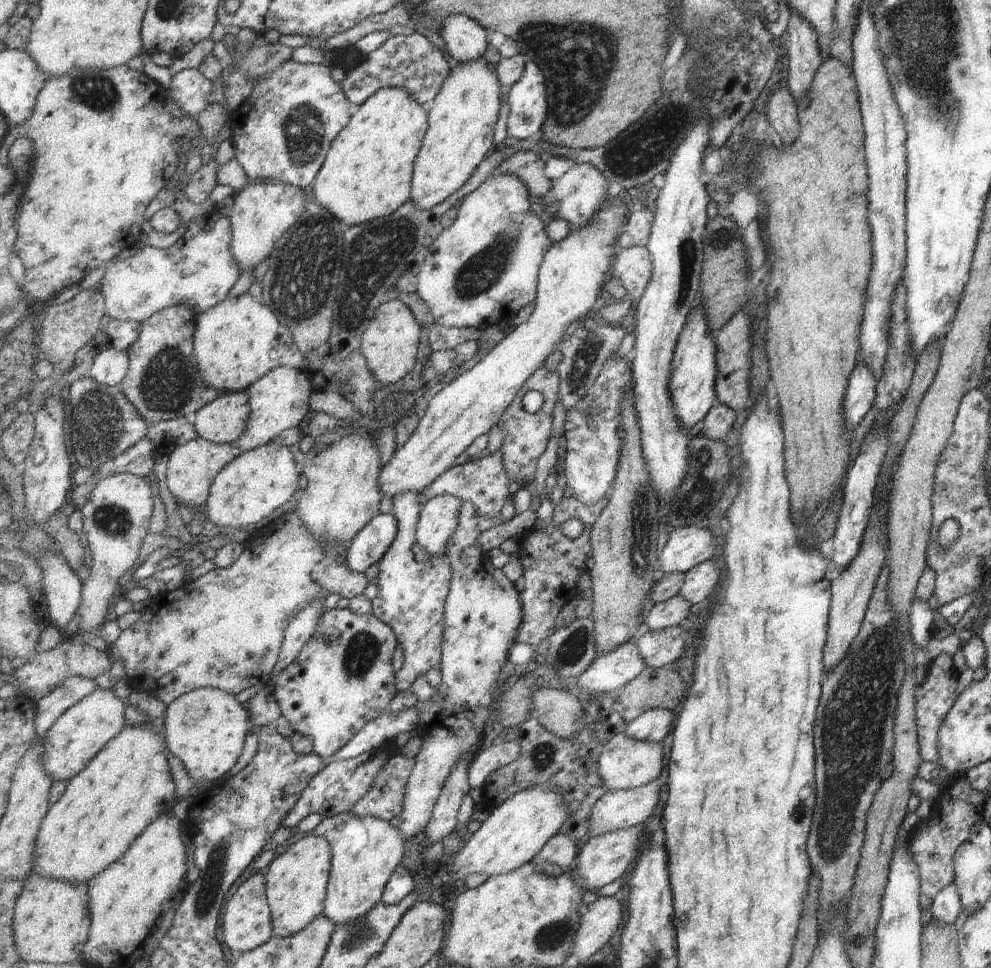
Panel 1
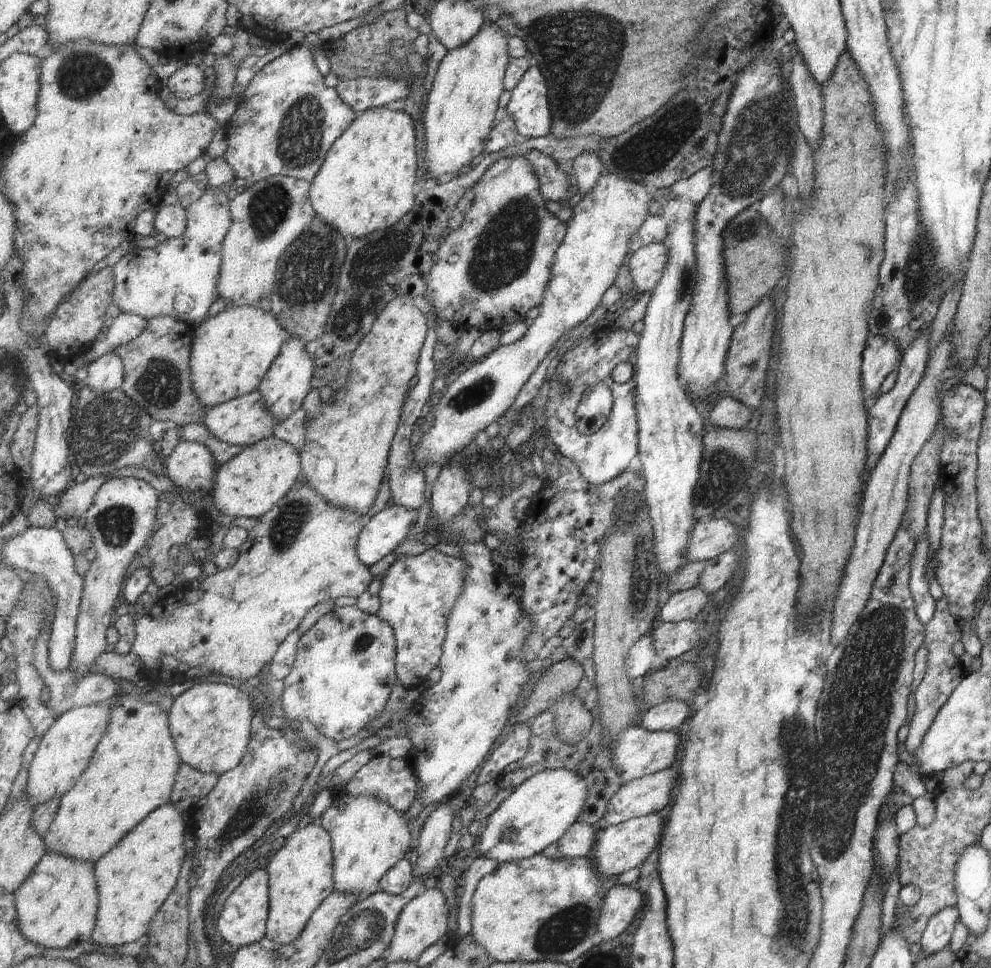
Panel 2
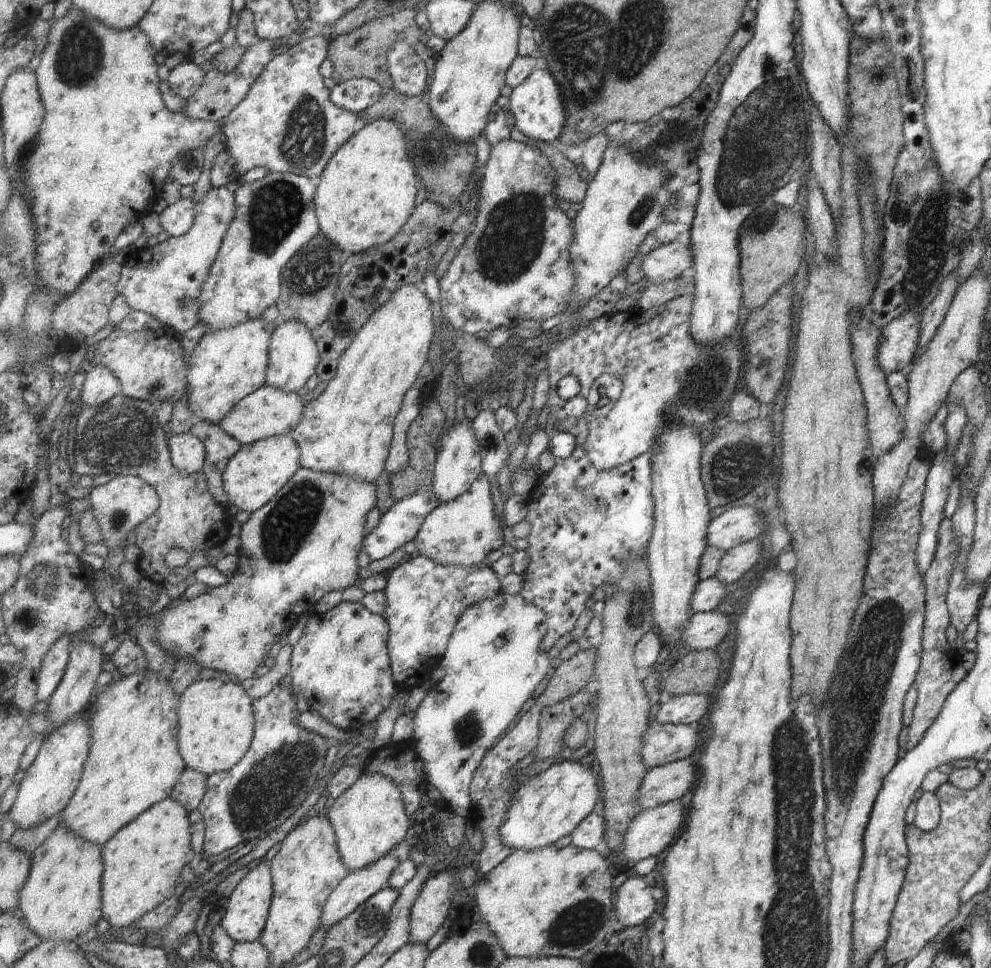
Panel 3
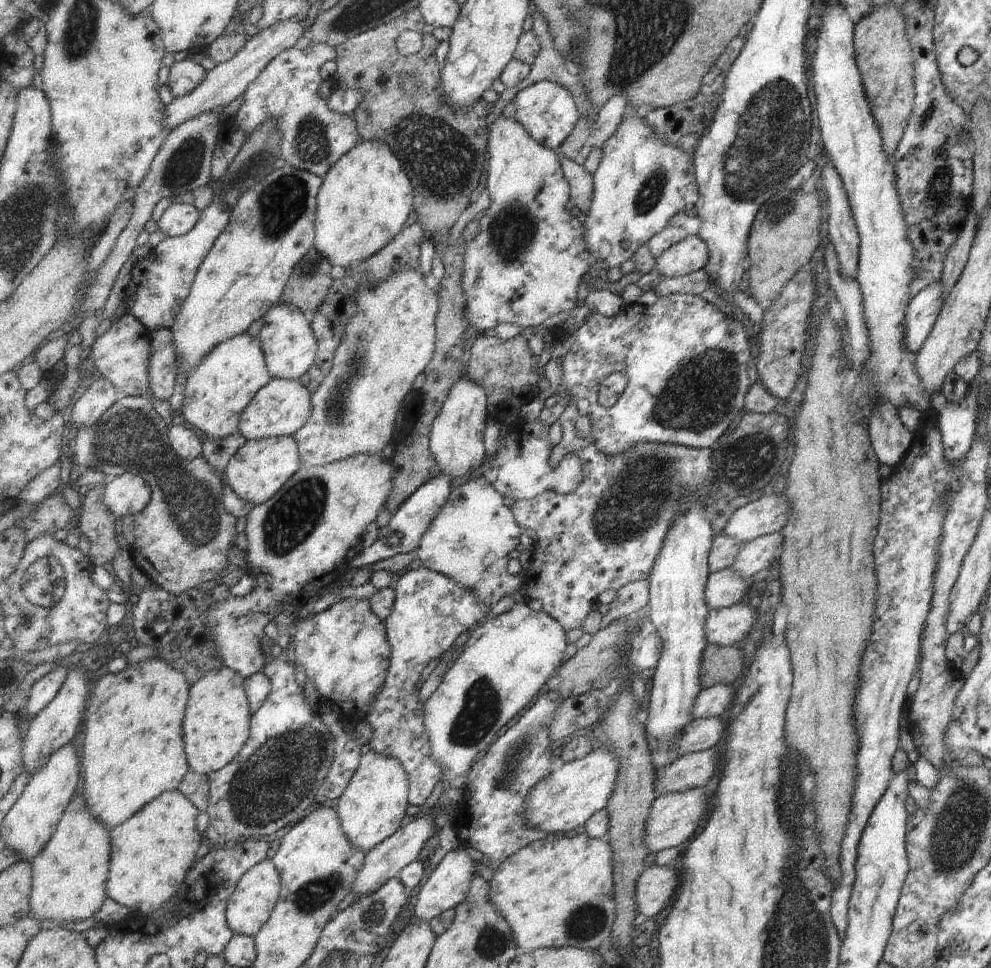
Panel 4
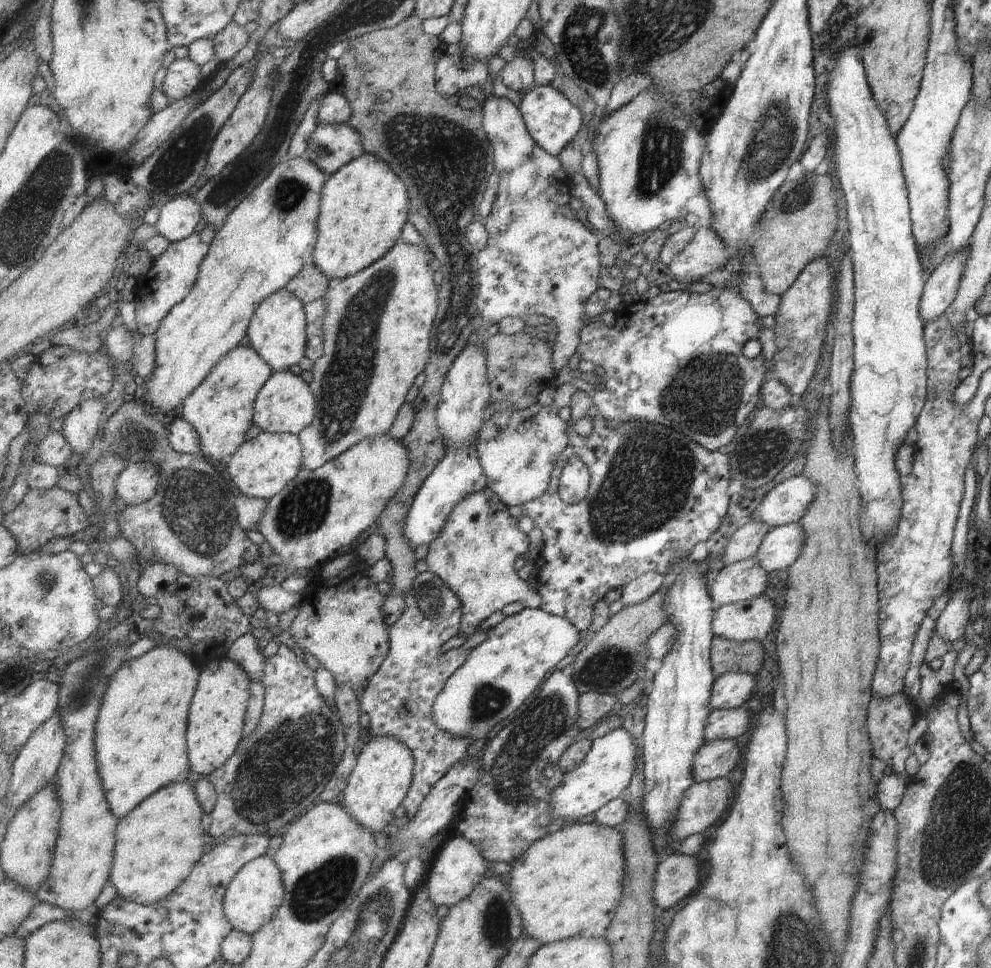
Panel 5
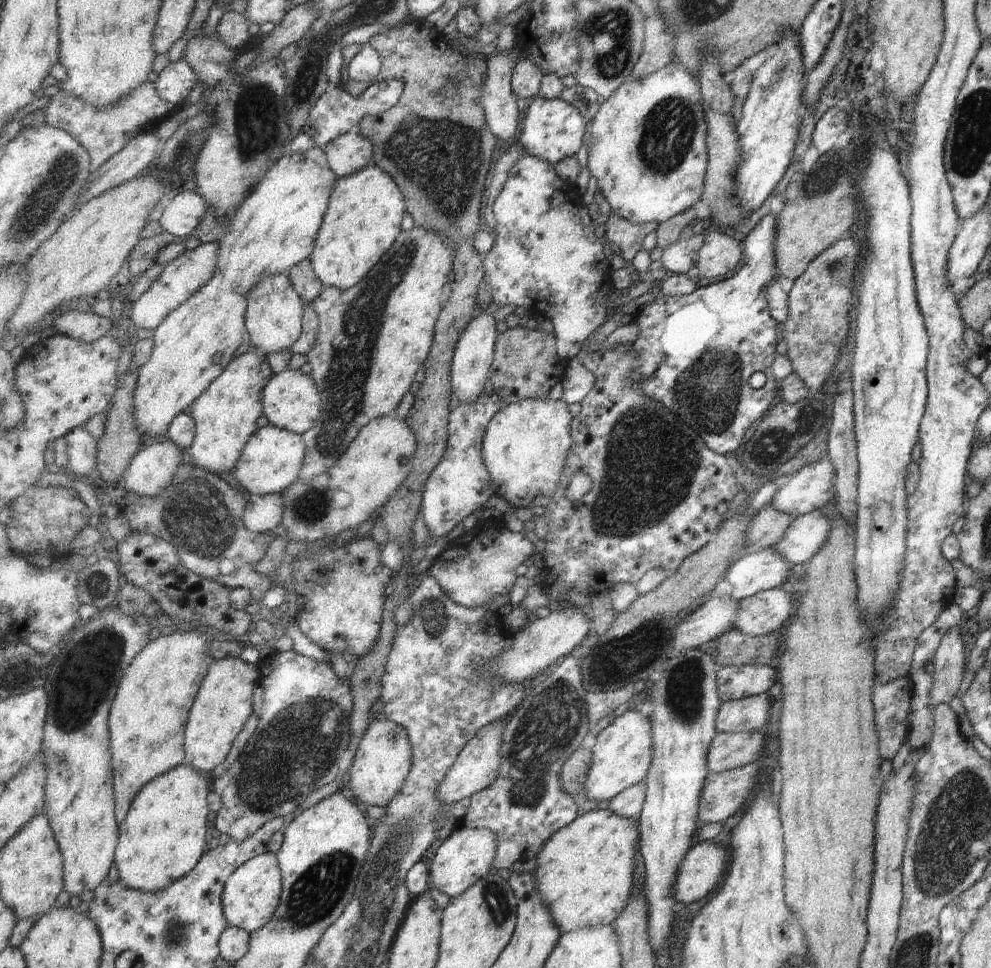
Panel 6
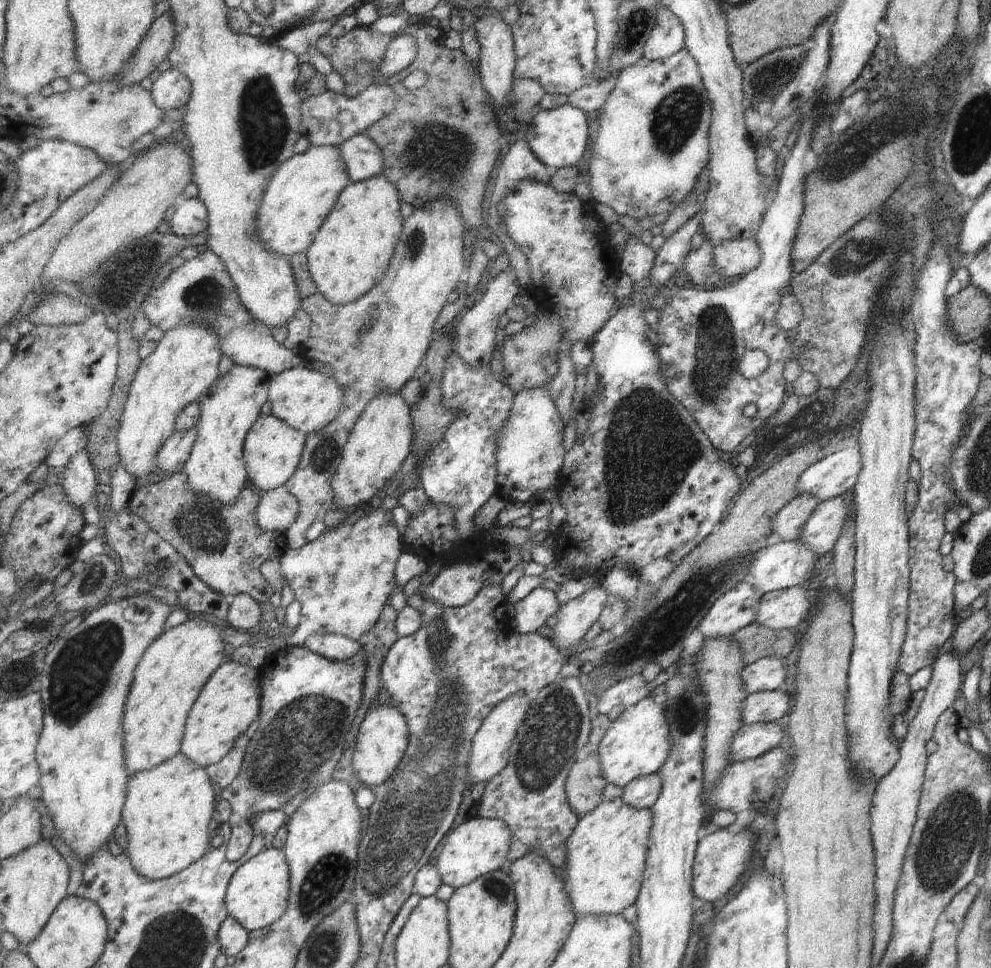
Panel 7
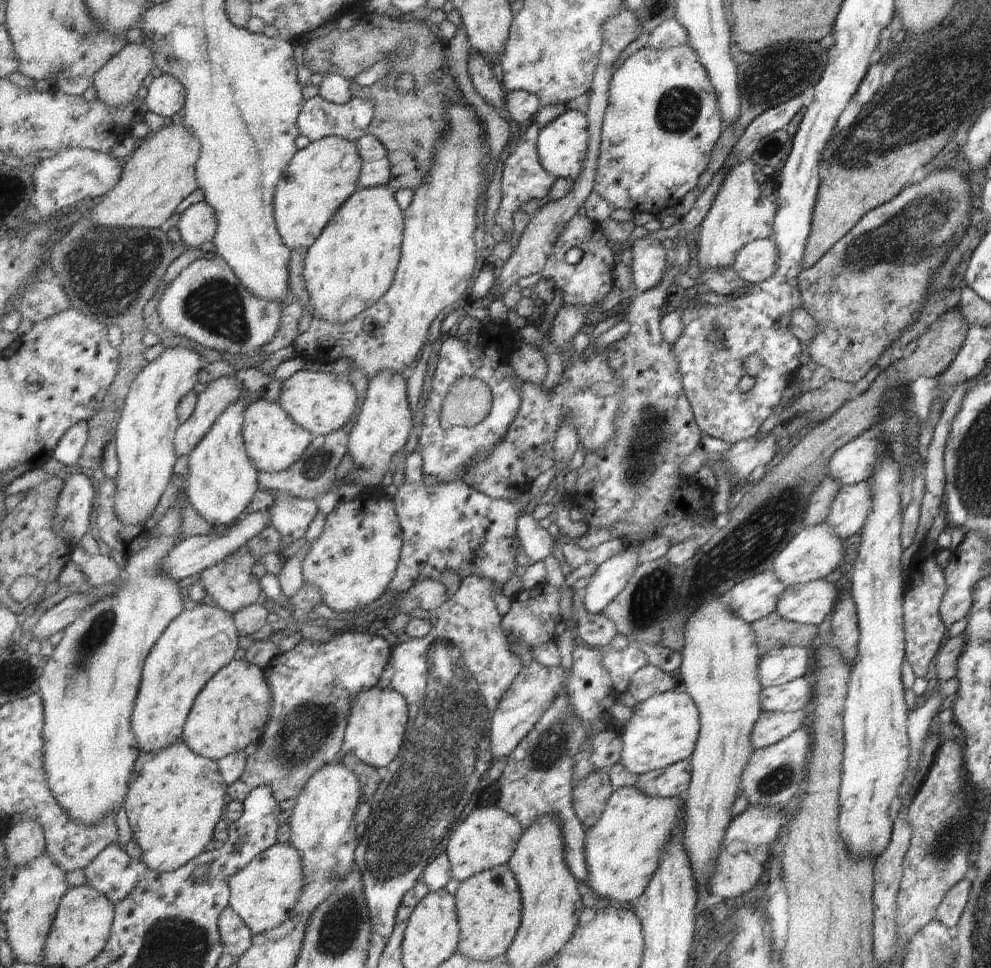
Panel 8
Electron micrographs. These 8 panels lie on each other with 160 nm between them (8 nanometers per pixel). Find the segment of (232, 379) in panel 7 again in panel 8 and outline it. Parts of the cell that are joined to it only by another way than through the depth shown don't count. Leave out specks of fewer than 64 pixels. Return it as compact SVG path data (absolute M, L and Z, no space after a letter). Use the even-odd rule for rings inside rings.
M246 389L246 394L233 406L229 406L208 435L190 454L189 474L185 478L189 500L199 514L212 525L229 527L252 504L256 492L261 489L259 471L248 455L244 439L244 412L246 406L262 393L253 393Z

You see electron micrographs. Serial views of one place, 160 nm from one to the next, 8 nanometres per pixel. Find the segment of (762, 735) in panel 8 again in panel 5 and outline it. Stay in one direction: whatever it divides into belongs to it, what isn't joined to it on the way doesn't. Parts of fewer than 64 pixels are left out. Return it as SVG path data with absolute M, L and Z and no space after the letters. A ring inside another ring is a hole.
M717 739L706 742L694 761L696 782L723 778L735 772L741 760L741 746L737 739Z

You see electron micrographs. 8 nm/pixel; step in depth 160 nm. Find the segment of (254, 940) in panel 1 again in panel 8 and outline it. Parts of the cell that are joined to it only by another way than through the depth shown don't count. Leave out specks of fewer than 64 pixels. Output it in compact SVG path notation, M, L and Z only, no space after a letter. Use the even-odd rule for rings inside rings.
M291 841L278 842L256 856L247 868L230 878L230 907L252 929L254 935L264 935L295 916L295 908L304 894L305 884L302 852Z

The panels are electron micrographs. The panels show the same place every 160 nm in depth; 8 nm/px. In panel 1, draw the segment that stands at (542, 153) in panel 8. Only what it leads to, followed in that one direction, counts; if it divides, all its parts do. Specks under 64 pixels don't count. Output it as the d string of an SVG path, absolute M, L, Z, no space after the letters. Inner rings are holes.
M535 60L526 63L523 78L507 90L510 106L507 133L520 141L543 132L548 119L548 84Z

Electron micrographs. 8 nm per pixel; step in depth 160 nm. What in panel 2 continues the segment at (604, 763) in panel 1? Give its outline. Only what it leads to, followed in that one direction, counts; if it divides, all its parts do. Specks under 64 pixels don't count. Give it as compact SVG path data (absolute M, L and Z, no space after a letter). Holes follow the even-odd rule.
M639 724L622 731L614 750L613 760L623 784L671 768L677 760L679 744L681 740L675 731L652 731Z

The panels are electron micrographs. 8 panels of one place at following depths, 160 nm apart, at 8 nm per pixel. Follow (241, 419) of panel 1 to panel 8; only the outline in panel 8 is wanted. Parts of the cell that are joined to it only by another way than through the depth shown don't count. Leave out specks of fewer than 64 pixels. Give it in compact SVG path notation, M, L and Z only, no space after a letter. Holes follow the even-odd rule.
M297 371L289 377L279 402L289 414L316 437L331 434L342 429L357 410L359 394L355 386L343 376L320 371Z

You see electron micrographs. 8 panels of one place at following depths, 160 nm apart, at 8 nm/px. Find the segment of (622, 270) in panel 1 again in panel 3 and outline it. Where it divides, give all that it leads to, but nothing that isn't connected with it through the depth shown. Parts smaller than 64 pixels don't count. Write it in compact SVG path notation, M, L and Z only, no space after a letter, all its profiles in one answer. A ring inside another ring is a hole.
M681 240L656 248L644 256L643 268L649 283L664 283L692 273L694 252L691 241Z

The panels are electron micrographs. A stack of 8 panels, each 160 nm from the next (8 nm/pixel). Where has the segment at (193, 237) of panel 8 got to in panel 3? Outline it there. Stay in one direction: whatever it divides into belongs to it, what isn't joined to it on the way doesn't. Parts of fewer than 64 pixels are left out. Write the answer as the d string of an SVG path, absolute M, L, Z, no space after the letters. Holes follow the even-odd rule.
M181 198L159 215L159 221L169 236L183 236L196 223L196 203L191 199Z

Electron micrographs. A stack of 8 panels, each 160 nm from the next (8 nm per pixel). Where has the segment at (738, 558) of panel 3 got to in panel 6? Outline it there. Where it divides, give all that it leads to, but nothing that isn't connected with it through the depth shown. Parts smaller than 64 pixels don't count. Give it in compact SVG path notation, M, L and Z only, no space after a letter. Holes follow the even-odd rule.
M821 510L793 517L783 538L773 546L789 564L807 562L827 540L829 520Z

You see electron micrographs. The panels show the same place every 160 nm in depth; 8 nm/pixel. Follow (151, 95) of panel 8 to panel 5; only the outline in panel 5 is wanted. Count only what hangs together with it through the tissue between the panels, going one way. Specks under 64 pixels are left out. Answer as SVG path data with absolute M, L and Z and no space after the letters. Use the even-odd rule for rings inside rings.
M188 56L175 59L167 68L161 90L174 102L197 92L205 85L201 77L200 64Z

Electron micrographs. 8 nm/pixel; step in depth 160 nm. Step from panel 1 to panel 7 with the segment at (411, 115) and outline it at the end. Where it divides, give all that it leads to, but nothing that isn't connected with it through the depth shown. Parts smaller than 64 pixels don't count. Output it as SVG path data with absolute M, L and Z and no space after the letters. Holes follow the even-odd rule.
M384 174L351 183L337 199L307 252L318 292L334 305L355 303L384 279L404 230L401 199L396 185Z

